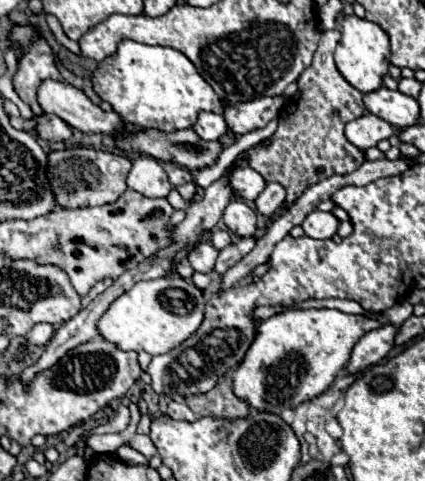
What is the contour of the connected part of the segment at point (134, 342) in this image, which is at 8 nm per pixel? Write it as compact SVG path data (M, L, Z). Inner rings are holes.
M174 274L172 278L156 278L156 280L148 280L148 282L138 282L130 292L124 292L122 296L118 296L118 300L114 300L114 304L110 304L110 308L98 320L98 334L106 342L112 342L116 348L122 348L124 352L144 350L154 356L154 354L166 354L166 352L178 348L178 344L182 344L182 340L186 340L188 336L192 336L198 330L198 326L202 324L202 318L204 318L202 292L192 282L186 282L184 278ZM170 288L178 288L194 300L194 308L188 314L180 316L162 306L160 296Z

